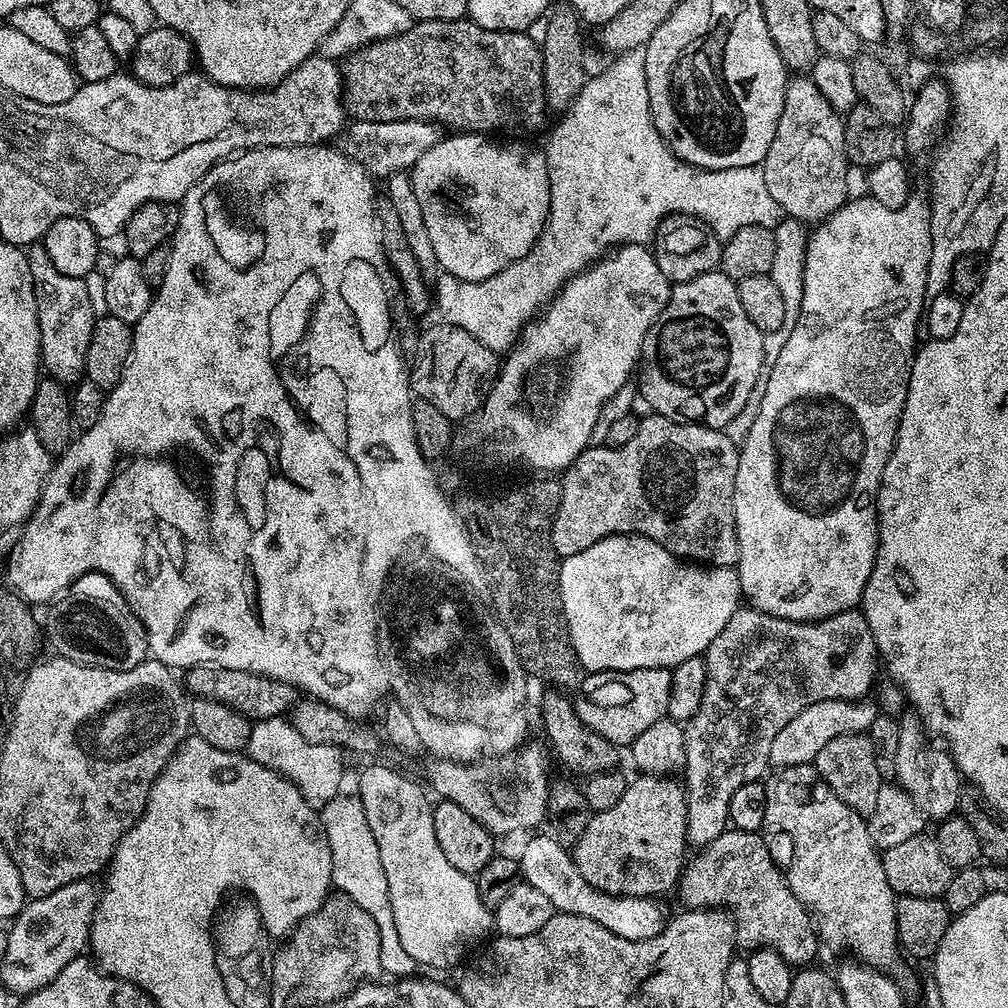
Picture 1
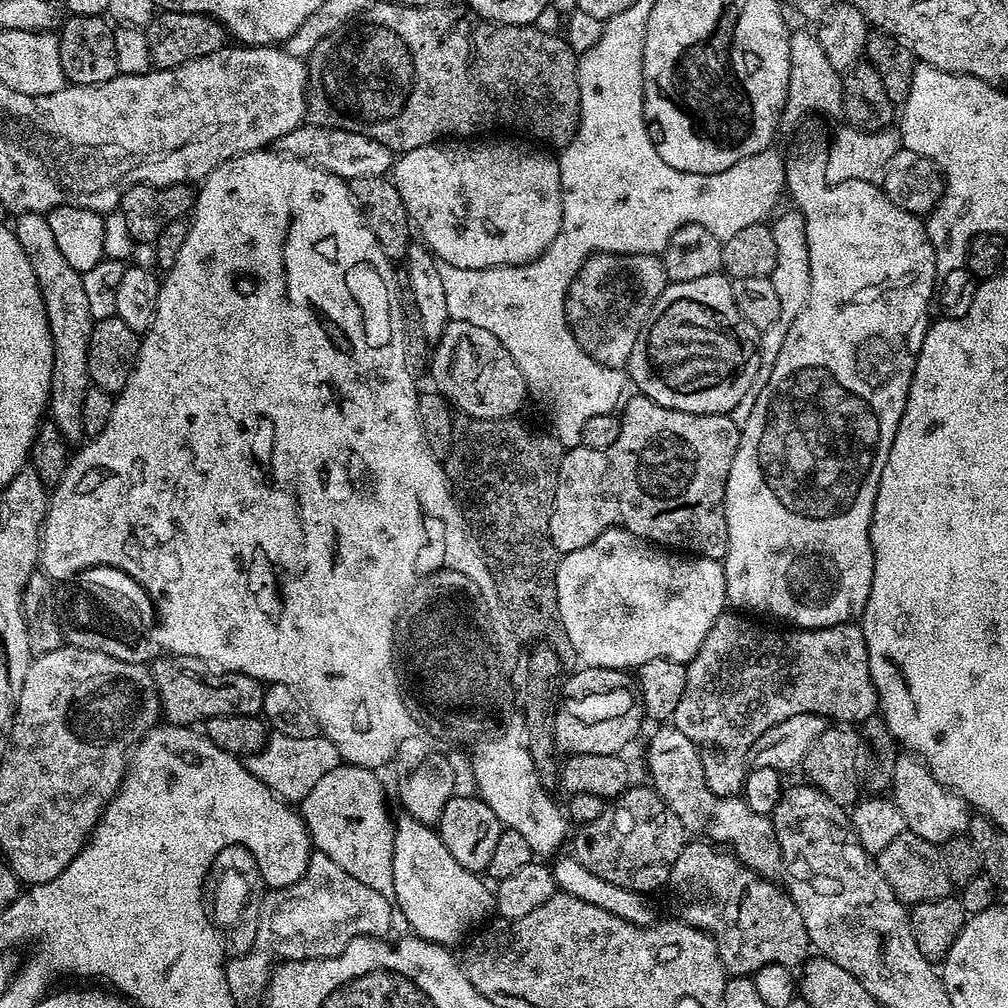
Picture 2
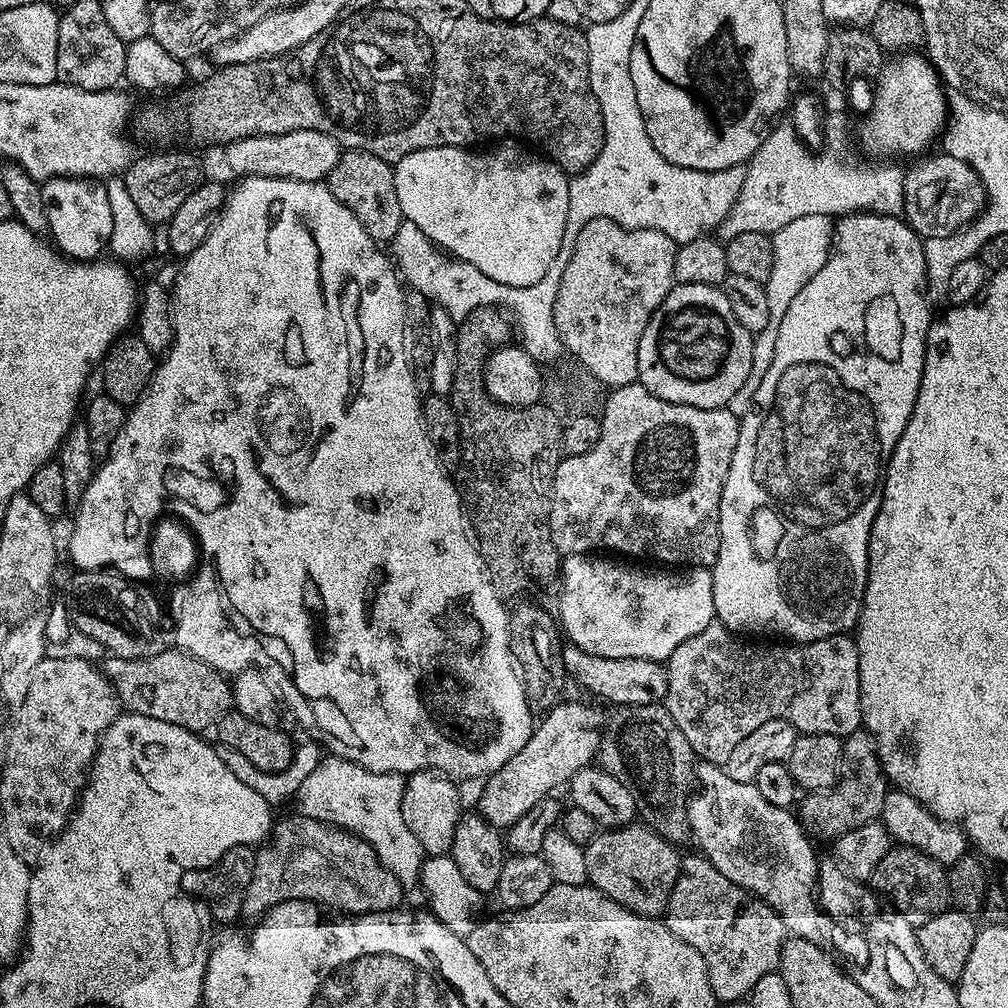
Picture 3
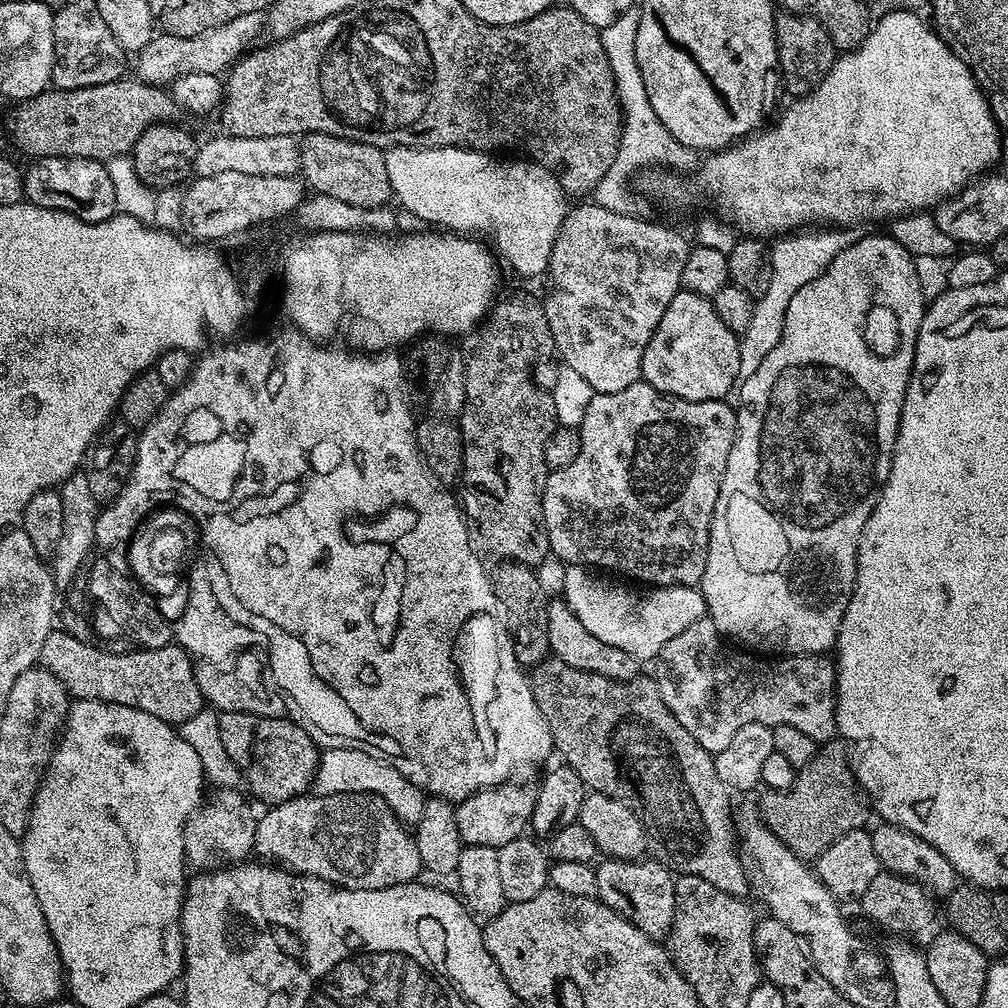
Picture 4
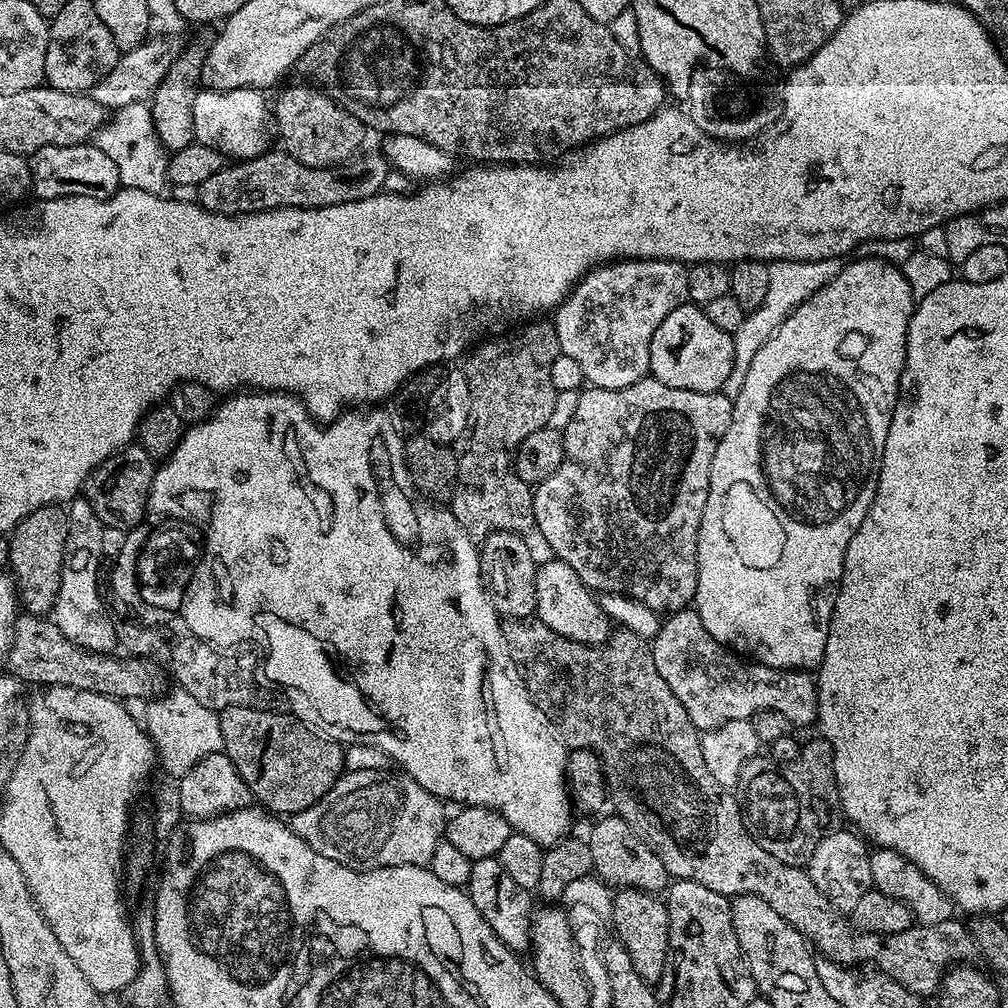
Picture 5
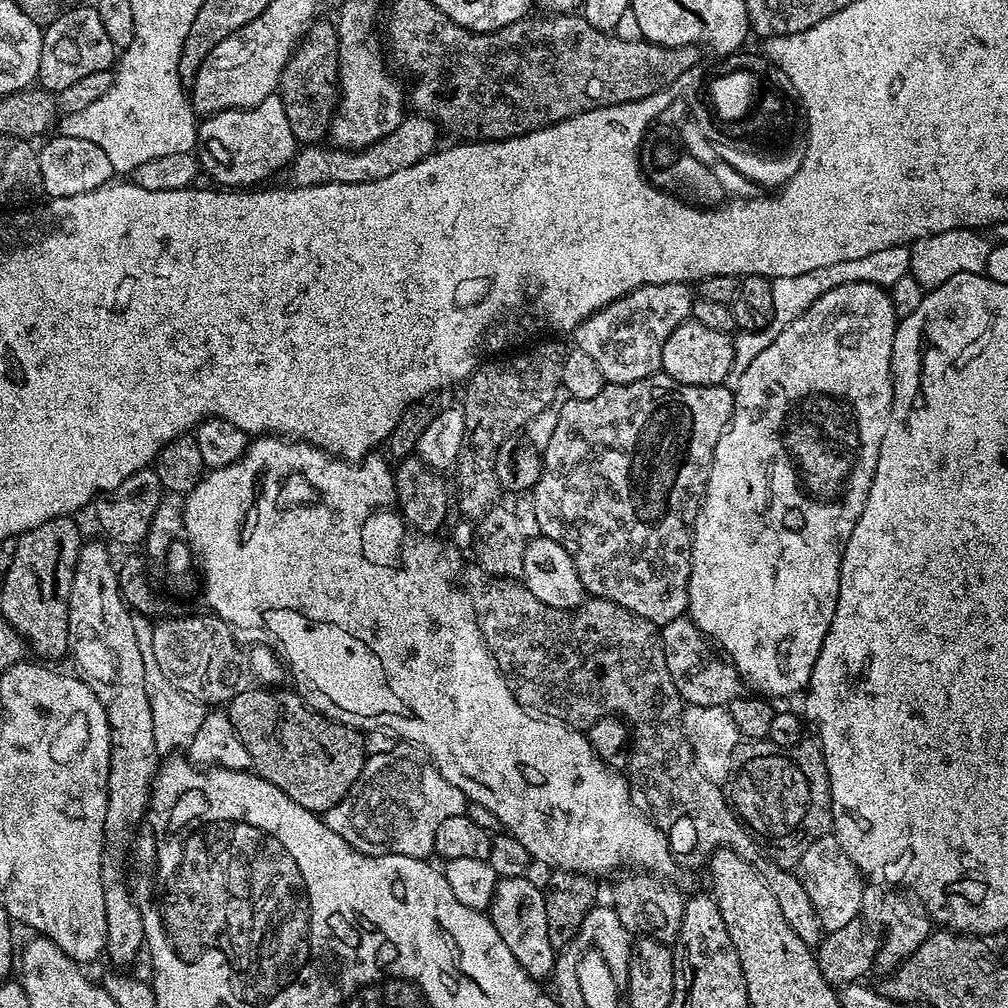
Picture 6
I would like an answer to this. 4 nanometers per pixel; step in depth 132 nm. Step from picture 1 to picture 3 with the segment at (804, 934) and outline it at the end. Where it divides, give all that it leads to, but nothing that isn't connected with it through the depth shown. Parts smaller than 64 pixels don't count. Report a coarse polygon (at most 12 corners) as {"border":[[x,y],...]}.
{"border":[[703,854],[685,855],[666,923],[721,1005],[777,971],[790,933]]}

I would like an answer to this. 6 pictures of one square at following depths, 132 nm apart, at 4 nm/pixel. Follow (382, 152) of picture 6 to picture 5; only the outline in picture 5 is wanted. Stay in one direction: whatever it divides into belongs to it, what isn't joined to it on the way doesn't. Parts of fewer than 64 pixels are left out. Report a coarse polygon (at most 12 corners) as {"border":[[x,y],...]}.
{"border":[[269,150],[206,178],[198,203],[239,216],[358,202],[387,185],[379,151],[331,168]]}

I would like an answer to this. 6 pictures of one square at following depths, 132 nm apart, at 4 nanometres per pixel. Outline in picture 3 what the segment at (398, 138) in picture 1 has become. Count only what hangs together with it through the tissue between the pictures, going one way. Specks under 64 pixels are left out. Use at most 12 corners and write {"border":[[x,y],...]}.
{"border":[[318,130],[223,149],[237,177],[327,181],[342,145]]}

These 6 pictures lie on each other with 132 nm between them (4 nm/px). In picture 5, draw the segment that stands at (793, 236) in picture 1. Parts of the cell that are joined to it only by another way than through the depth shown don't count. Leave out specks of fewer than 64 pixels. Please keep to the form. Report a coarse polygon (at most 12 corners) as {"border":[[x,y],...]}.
{"border":[[841,257],[773,260],[762,306],[732,333],[735,398],[754,354],[806,298],[844,269]]}

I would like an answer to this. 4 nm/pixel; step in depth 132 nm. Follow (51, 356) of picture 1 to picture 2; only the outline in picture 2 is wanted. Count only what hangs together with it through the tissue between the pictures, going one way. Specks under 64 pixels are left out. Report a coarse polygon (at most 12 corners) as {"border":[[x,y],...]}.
{"border":[[45,213],[12,229],[34,270],[55,346],[48,414],[69,445],[82,405],[94,315],[85,279]]}

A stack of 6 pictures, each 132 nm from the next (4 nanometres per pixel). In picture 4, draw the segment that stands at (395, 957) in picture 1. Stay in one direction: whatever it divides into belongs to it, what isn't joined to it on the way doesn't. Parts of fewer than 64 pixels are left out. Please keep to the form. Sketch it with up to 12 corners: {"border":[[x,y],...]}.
{"border":[[353,748],[320,753],[311,791],[385,800],[404,826],[426,793],[384,760]]}

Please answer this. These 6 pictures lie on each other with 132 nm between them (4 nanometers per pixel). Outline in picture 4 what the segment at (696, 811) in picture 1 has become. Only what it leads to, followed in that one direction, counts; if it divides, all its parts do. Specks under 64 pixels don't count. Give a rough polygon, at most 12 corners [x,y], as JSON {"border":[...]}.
{"border":[[705,618],[654,679],[706,751],[747,724],[837,739],[831,655],[761,658]]}

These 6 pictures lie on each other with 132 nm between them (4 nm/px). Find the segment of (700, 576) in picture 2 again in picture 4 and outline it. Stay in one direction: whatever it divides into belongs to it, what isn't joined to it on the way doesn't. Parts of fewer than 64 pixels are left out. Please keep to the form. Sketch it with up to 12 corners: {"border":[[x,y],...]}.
{"border":[[579,566],[562,599],[641,662],[706,616],[699,587],[633,586]]}

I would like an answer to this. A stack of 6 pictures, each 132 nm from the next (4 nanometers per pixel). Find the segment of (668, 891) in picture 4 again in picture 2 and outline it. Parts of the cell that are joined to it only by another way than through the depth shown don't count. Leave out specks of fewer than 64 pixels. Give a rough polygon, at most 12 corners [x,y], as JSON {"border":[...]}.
{"border":[[648,786],[579,825],[575,859],[615,886],[667,885],[686,833]]}

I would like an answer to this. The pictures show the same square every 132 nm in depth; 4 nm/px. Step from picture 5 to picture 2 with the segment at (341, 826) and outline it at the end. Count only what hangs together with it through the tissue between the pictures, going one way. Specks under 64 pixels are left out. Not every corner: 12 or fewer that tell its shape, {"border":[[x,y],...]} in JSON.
{"border":[[324,852],[270,889],[231,957],[237,1005],[265,993],[276,956],[337,956],[392,928],[393,901]]}

